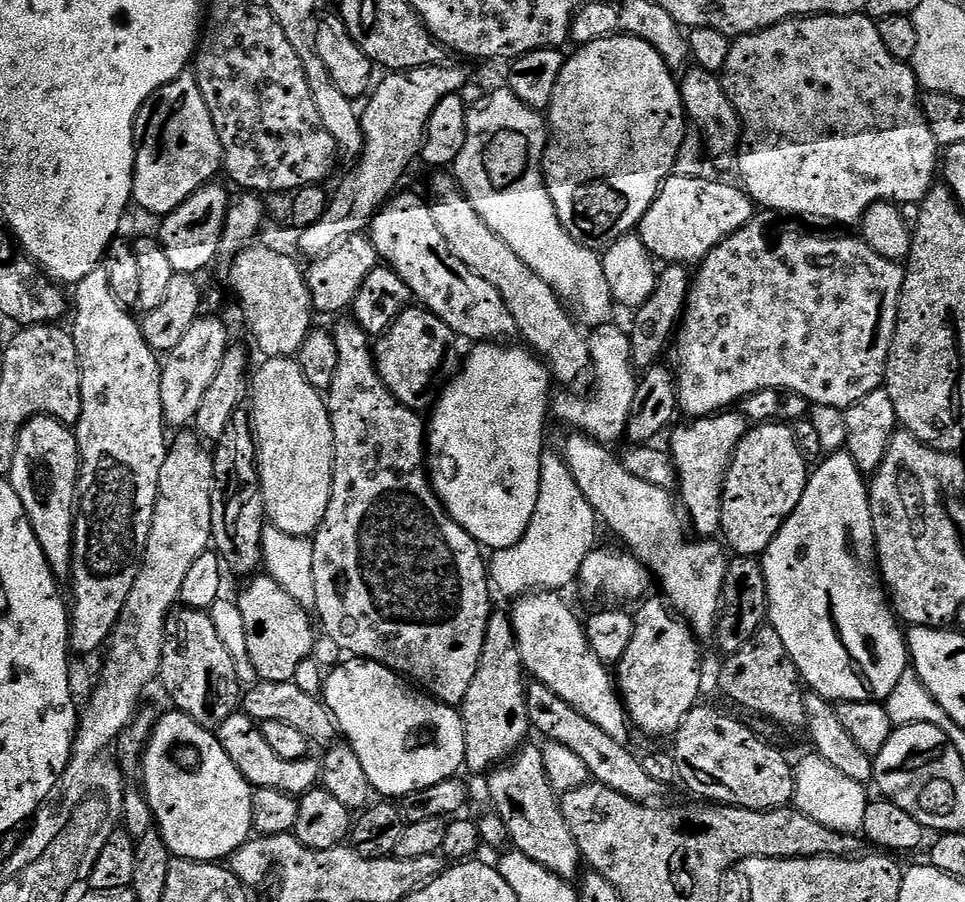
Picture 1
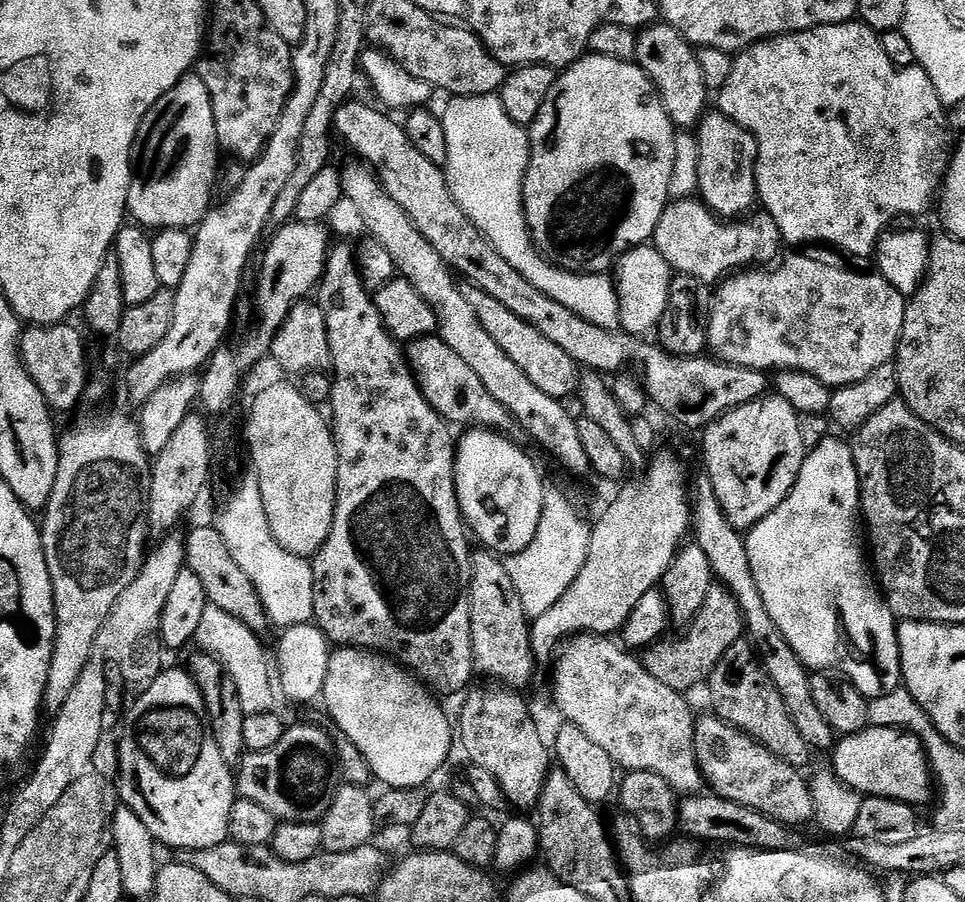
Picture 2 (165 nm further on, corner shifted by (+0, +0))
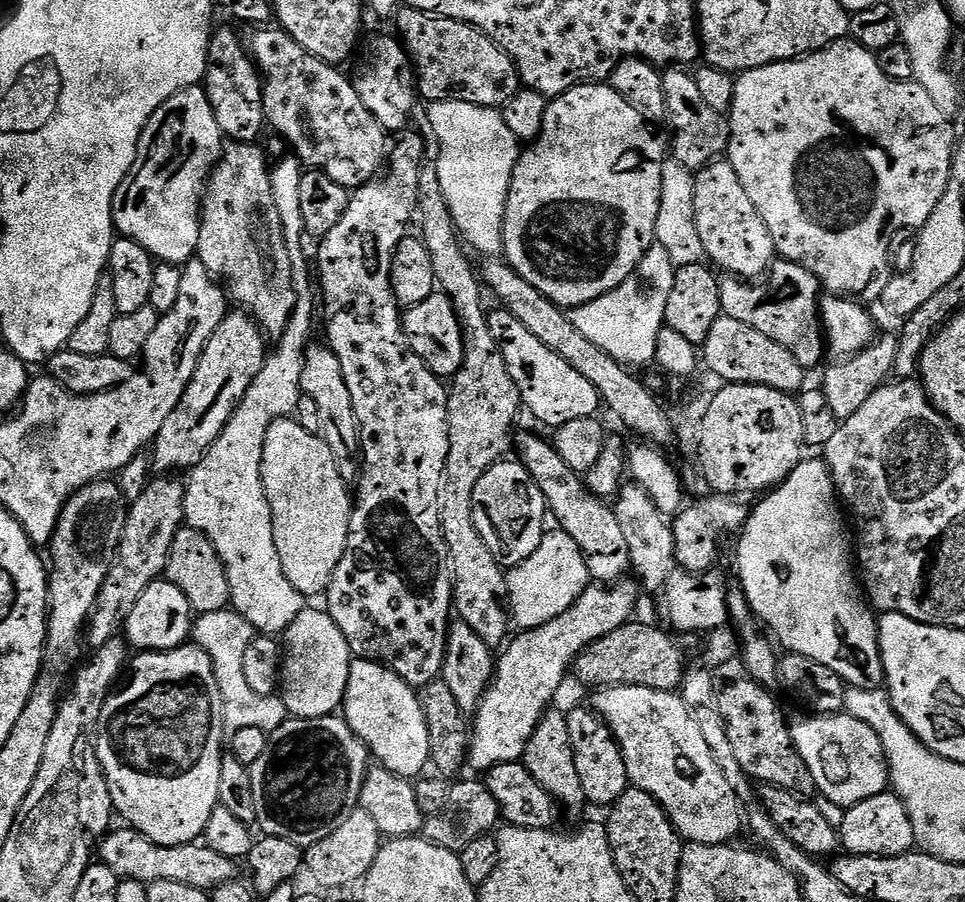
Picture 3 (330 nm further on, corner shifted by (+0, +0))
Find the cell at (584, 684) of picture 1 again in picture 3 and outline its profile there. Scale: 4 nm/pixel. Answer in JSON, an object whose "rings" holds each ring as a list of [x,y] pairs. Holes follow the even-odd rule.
{"rings":[[[623,684],[601,688],[593,696],[596,697],[590,701],[591,707],[620,743],[631,787],[641,788],[652,795],[669,814],[672,824],[685,841],[694,844],[727,844],[735,841],[740,824],[742,828],[742,801],[732,789],[732,781],[722,774],[722,766],[718,766],[710,742],[706,742],[704,725],[697,713],[685,704],[683,695]]]}

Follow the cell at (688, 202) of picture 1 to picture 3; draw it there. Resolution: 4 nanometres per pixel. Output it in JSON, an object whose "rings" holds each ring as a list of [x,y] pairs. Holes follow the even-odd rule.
{"rings":[[[780,258],[759,282],[727,274],[721,275],[719,282],[723,315],[746,322],[746,326],[758,330],[758,334],[766,334],[766,338],[774,338],[774,342],[786,346],[806,370],[812,370],[826,356],[826,337],[820,323],[822,285],[810,270]]]}

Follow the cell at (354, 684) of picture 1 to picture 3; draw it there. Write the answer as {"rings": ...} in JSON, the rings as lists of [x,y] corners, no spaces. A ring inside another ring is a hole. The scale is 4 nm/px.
{"rings":[[[353,659],[342,715],[358,739],[364,741],[369,753],[375,759],[377,756],[382,767],[396,776],[416,778],[424,767],[429,767],[432,743],[421,697],[417,689],[391,668],[374,660]]]}

